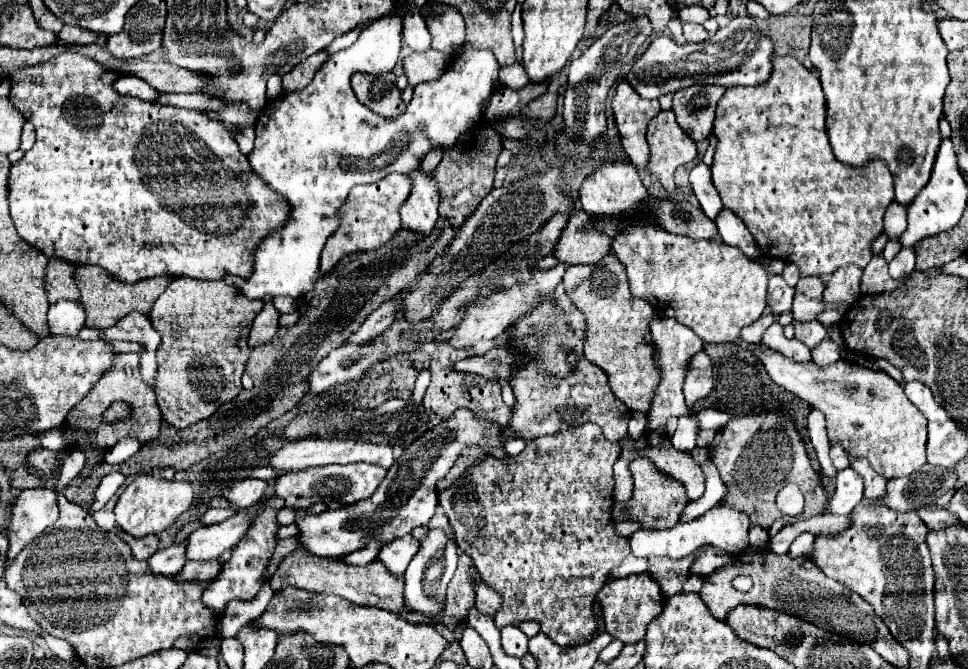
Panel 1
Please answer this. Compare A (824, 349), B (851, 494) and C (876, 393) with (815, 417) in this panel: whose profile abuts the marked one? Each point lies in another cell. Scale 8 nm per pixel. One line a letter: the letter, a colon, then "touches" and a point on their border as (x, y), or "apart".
A: apart
B: touches (834, 484)
C: touches (825, 422)

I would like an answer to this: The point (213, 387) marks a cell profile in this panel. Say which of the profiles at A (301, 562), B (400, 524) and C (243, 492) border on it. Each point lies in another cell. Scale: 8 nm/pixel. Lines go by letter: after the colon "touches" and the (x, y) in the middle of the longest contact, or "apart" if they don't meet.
A: apart
B: apart
C: apart

